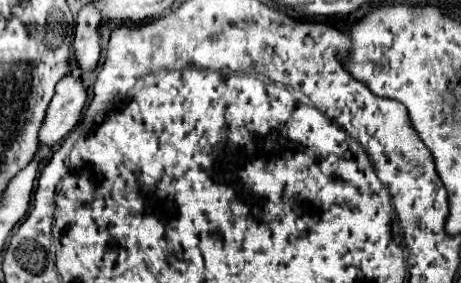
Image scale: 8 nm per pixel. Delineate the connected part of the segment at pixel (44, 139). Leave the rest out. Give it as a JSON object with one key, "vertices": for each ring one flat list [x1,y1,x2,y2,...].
{"vertices":[[64,77,60,85,56,85,56,95,46,111,38,137,40,145,54,147,66,133,70,133,86,107,86,99,86,87,78,77]]}

